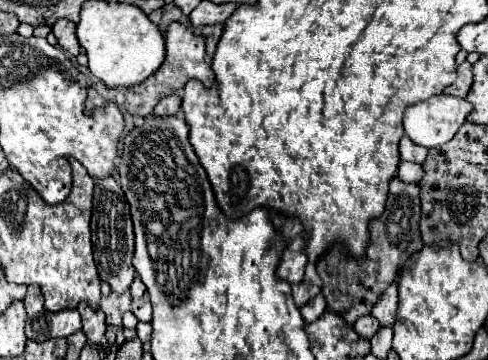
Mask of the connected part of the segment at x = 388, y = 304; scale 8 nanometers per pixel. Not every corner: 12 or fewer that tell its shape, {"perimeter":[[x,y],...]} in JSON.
{"perimeter":[[396,282],[384,290],[372,308],[382,326],[394,326],[398,288]]}

